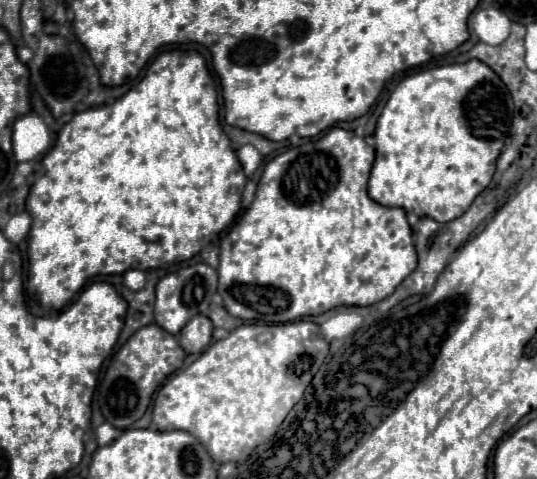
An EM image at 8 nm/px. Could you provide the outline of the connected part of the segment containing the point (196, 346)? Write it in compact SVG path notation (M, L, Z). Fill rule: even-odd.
M194 316L194 320L190 320L190 324L186 324L186 328L182 328L178 342L184 348L186 354L200 354L212 340L212 322L206 316Z

